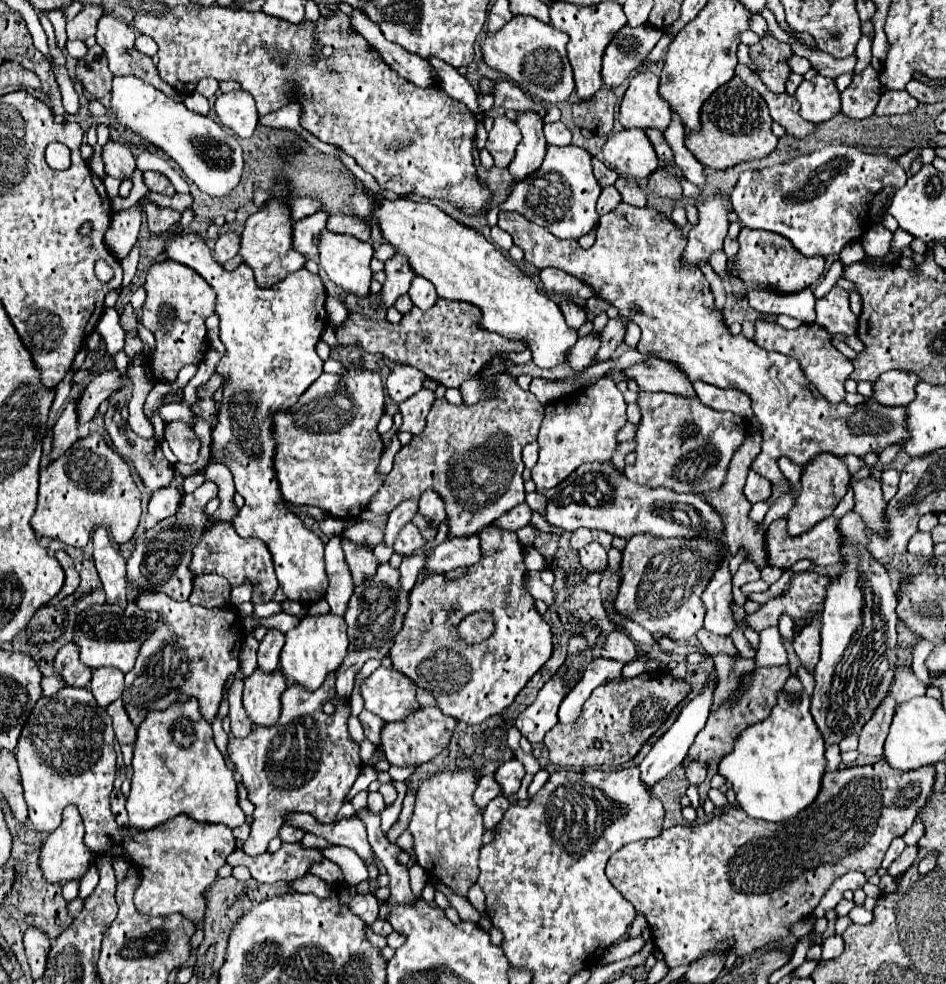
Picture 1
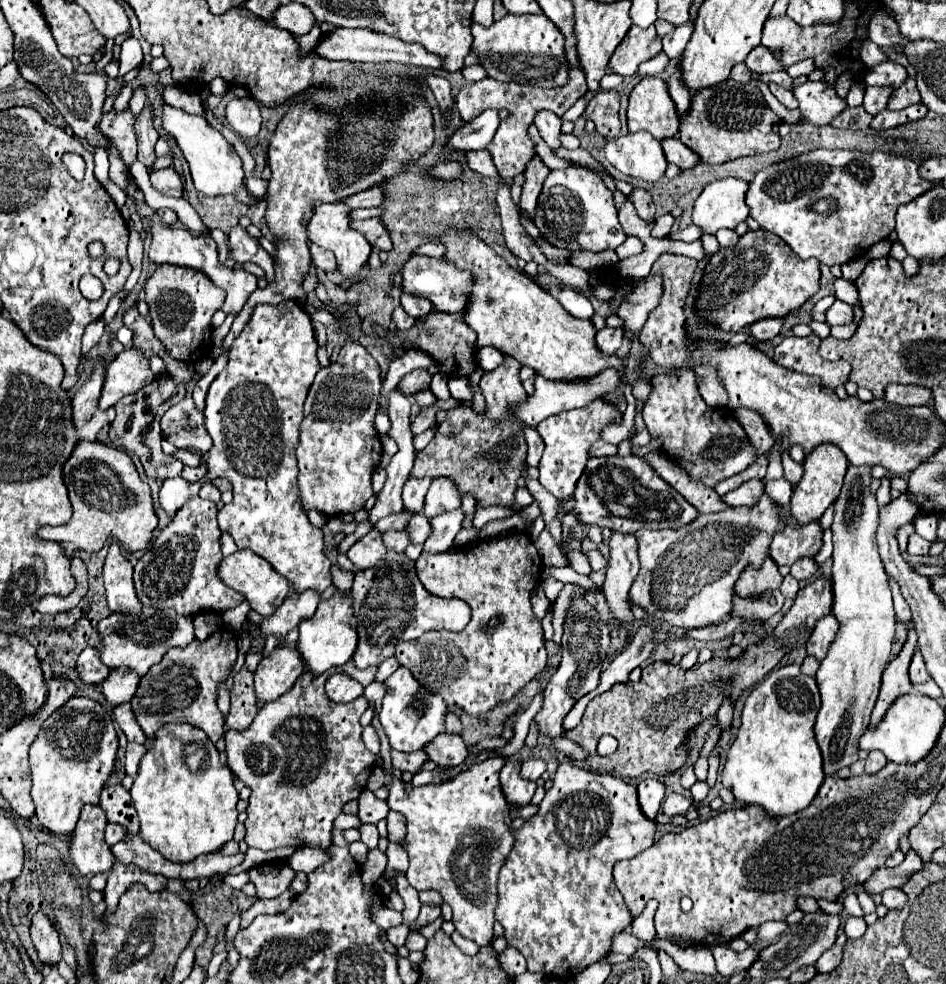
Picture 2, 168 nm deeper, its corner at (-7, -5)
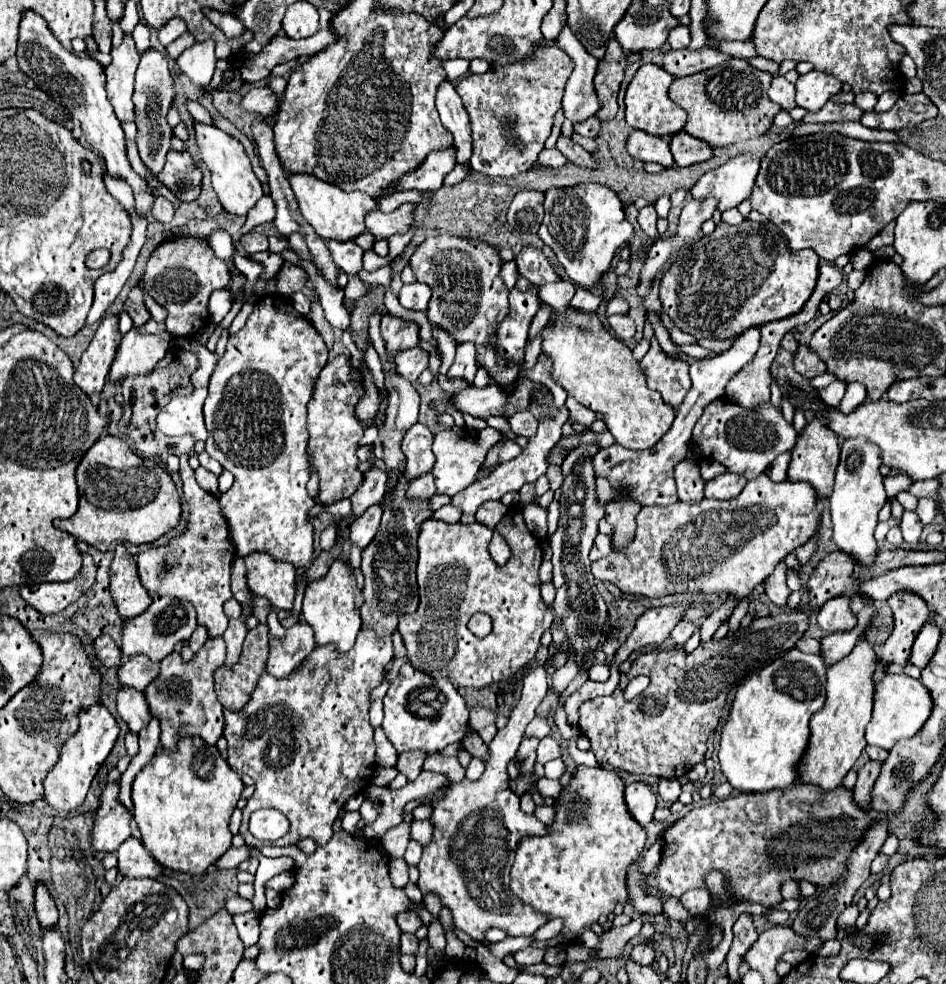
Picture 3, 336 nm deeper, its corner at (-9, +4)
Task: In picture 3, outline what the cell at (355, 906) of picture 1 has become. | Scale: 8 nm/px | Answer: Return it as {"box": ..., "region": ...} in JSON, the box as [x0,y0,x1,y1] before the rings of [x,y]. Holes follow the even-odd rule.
{"box":[397,911,423,933],"region":[[[407,911],[407,913],[401,913],[399,919],[397,919],[399,927],[403,933],[415,933],[423,923],[419,919],[419,915],[415,911]]]}

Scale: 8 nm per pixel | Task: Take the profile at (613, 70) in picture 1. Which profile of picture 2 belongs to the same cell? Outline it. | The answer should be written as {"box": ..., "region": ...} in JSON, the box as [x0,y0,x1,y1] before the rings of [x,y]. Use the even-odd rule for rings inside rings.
{"box":[609,26,661,76],"region":[[[631,26],[623,42],[617,46],[615,54],[611,56],[609,68],[615,74],[631,76],[637,72],[637,66],[661,52],[661,36],[655,32],[655,26],[639,28]]]}

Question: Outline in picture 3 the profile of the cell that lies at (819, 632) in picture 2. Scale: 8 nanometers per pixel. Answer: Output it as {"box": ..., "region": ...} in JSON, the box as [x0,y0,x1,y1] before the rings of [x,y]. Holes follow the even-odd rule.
{"box":[817,597,857,633],"region":[[[835,597],[827,601],[817,615],[819,627],[827,633],[851,631],[857,625],[857,617],[849,605],[851,605],[851,597]]]}

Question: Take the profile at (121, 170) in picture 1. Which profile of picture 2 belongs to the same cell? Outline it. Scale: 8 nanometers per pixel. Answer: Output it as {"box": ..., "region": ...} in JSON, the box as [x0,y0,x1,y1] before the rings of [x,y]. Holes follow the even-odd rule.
{"box":[99,108,137,168],"region":[[[129,108],[121,114],[113,114],[113,112],[105,114],[99,124],[101,134],[119,152],[119,158],[125,162],[127,168],[131,168],[131,164],[137,160],[137,138],[133,132],[133,124],[135,124],[135,116],[131,114]]]}

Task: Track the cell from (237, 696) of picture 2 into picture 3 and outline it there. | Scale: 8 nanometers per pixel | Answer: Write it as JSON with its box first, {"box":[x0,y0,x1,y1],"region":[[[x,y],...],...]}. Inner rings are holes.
{"box":[215,625,269,711],"region":[[[269,625],[253,627],[243,643],[241,657],[233,667],[219,667],[215,677],[215,691],[221,705],[229,711],[241,711],[255,687],[255,681],[265,669],[269,657]]]}

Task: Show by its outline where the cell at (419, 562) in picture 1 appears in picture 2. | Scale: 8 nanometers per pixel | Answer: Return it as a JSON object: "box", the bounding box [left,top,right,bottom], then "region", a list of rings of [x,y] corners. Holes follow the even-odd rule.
{"box":[423,508,463,552],"region":[[[457,508],[453,512],[443,512],[441,516],[435,516],[429,520],[431,524],[431,534],[423,544],[423,552],[445,552],[449,548],[453,548],[453,540],[457,536],[457,532],[461,530],[461,522],[463,522],[463,510]]]}

